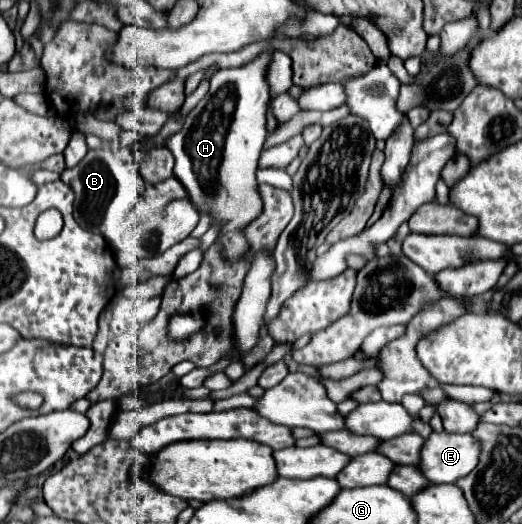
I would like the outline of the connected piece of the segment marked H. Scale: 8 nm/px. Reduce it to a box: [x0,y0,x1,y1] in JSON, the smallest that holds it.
[164,55,270,261]

